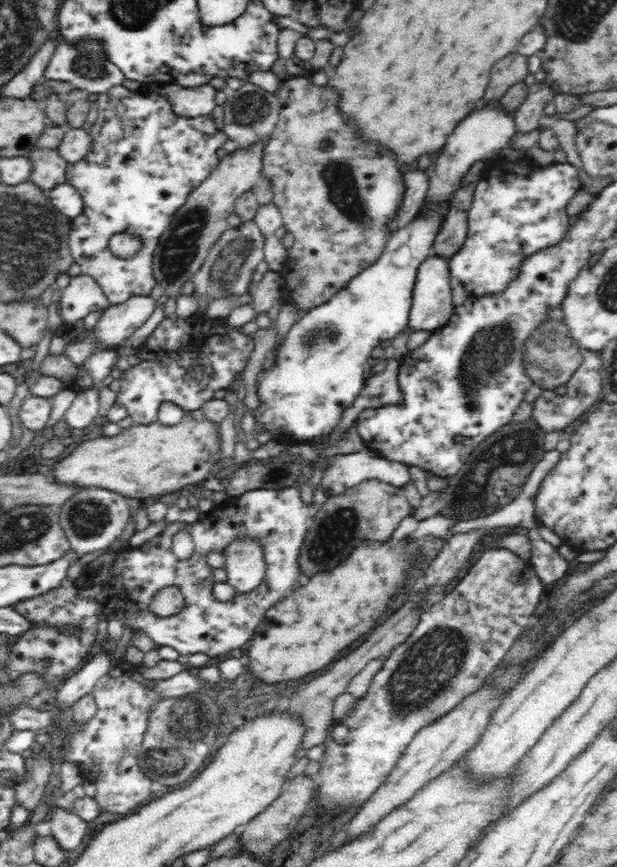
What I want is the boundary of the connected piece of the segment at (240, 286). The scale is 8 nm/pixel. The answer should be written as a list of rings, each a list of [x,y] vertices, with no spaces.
[[[244,221],[235,229],[229,228],[210,247],[204,264],[193,274],[194,289],[199,295],[207,294],[209,299],[223,296],[225,293],[233,294],[233,290],[238,294],[246,293],[252,272],[265,257],[262,249],[264,245],[265,234],[254,221]]]

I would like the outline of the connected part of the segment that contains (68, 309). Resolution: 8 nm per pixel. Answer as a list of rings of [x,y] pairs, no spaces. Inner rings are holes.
[[[88,275],[72,277],[70,284],[61,292],[58,312],[68,322],[83,320],[90,312],[98,312],[110,306],[102,287]]]

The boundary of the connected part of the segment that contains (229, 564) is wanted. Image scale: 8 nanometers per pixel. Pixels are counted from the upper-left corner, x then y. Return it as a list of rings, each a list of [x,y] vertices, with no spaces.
[[[242,538],[226,550],[226,572],[228,585],[237,593],[251,593],[263,582],[267,564],[265,564],[264,547],[260,542]]]

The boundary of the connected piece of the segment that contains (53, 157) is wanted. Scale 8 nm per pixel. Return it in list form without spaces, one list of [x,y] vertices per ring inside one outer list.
[[[37,148],[28,156],[30,159],[30,174],[32,181],[45,191],[58,184],[66,183],[66,168],[68,163],[60,158],[57,150]]]

